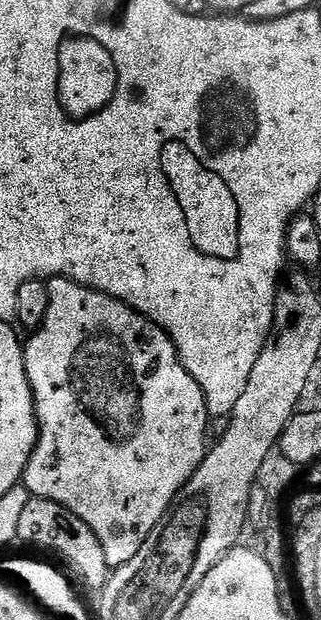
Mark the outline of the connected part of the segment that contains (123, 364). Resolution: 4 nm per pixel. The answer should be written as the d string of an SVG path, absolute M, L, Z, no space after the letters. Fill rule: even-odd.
M53 277L47 282L49 291L49 310L46 311L44 322L40 328L27 338L24 345L24 366L28 382L32 388L33 406L36 411L38 434L36 449L28 460L24 469L22 483L29 494L37 500L56 502L60 506L70 510L88 529L95 531L97 538L102 540L103 553L106 555L107 565L110 569L125 565L130 559L134 559L142 549L143 543L149 538L150 532L157 526L157 523L168 513L175 501L177 494L181 492L184 485L193 477L208 450L206 435L208 433L208 405L205 403L205 395L192 373L186 371L186 367L180 361L178 351L174 343L166 335L162 327L158 327L150 319L143 317L138 311L134 311L124 301L114 299L105 293L99 293L93 289L87 289L84 285L74 283L65 277ZM79 381L95 381L102 385L102 415L108 421L122 419L125 415L135 417L140 422L139 432L127 443L112 441L109 435L100 427L99 423L90 415L89 411L82 405L82 399L76 384Z

